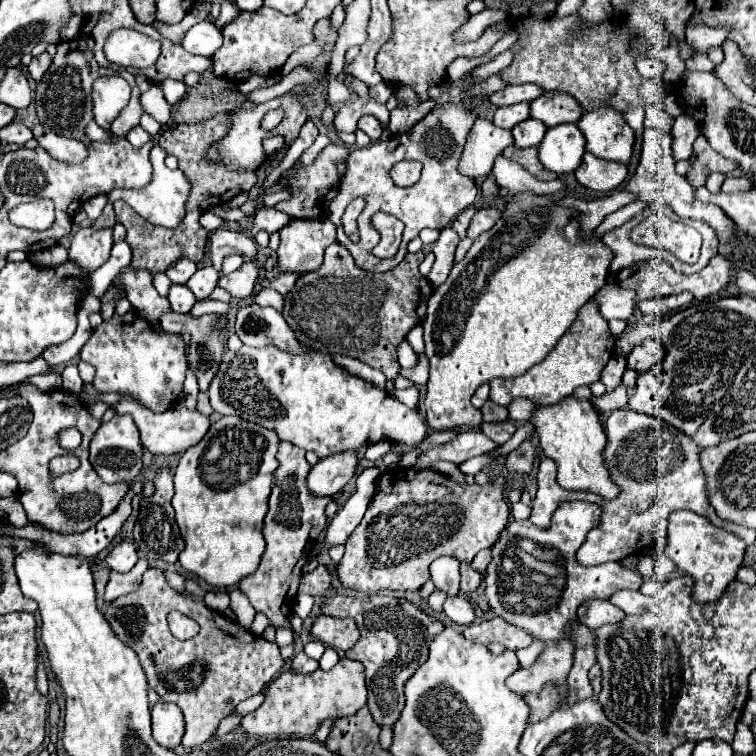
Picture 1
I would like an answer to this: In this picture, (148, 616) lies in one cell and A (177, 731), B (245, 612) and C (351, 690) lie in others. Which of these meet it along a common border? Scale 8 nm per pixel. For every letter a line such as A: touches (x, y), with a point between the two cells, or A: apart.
A: touches (182, 714)
B: touches (241, 625)
C: touches (274, 677)

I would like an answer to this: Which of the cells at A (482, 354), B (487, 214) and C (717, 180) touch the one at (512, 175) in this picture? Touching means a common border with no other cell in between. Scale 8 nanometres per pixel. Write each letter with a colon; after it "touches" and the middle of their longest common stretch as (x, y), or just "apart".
A: touches (533, 193)
B: apart
C: apart

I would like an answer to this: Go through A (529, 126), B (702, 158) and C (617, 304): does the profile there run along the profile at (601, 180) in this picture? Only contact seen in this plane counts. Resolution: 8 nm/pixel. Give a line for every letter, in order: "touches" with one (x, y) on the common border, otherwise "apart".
A: apart
B: apart
C: apart

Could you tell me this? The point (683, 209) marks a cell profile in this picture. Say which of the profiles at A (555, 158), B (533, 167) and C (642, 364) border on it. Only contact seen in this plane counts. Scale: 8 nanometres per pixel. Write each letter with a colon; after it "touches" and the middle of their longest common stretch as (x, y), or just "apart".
A: apart
B: apart
C: apart

